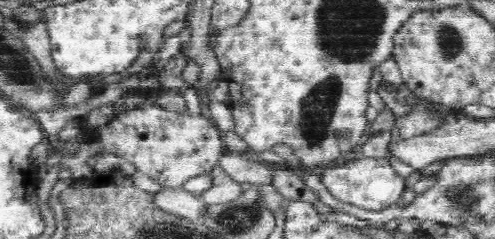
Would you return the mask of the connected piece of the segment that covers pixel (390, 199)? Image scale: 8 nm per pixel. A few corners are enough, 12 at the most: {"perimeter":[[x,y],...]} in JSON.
{"perimeter":[[357,155],[318,173],[331,195],[371,211],[397,204],[405,178]]}

